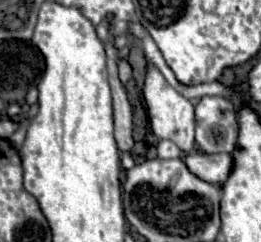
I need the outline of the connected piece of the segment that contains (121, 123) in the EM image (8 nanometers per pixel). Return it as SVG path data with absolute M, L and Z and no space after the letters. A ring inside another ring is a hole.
M112 42L106 44L106 56L108 56L108 74L110 74L110 88L112 88L112 98L114 98L114 138L118 142L118 148L122 152L132 150L134 140L132 140L132 110L130 102L126 98L126 90L118 78L118 66L116 66L116 48Z

